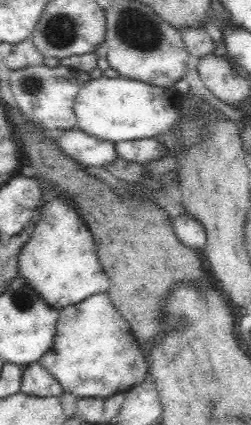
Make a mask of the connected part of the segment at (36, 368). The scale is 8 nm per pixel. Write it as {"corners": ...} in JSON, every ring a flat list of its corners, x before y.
{"corners":[[39,362,24,366,20,391,36,397,60,396,63,393,62,386]]}

